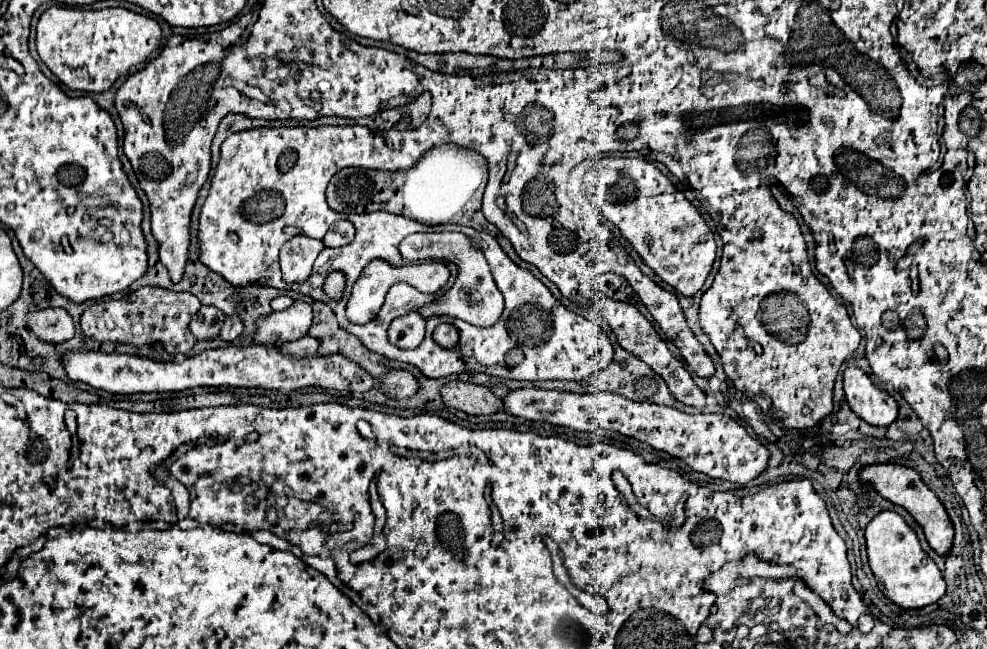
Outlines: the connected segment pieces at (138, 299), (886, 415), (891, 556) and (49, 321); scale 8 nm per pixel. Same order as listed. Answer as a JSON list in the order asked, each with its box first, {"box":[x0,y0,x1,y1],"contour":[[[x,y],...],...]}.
[{"box":[80,286,200,360],"contour":[[[142,286],[136,292],[124,296],[122,300],[98,302],[84,310],[80,318],[80,328],[86,338],[98,342],[114,342],[114,344],[130,344],[130,346],[146,346],[152,342],[162,342],[166,352],[172,354],[174,360],[184,360],[192,354],[196,344],[194,336],[188,332],[190,318],[198,312],[200,300],[190,292],[174,292],[162,290],[154,286]]]},{"box":[844,368,898,426],"contour":[[[860,368],[844,370],[844,394],[850,410],[872,426],[890,426],[898,416],[896,400],[876,388]]]},{"box":[866,512,946,608],"contour":[[[880,512],[866,526],[868,564],[874,572],[878,588],[900,608],[924,608],[938,602],[946,592],[942,572],[922,550],[916,532],[896,512]]]},{"box":[30,308,72,340],"contour":[[[46,308],[30,312],[34,318],[34,330],[40,340],[70,340],[72,338],[72,316],[62,308]]]}]

